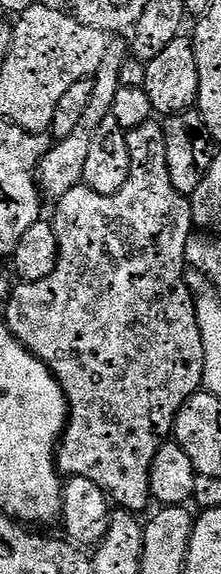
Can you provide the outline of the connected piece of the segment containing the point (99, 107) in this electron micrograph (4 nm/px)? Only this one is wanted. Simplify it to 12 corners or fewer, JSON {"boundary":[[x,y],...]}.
{"boundary":[[112,41],[93,75],[93,96],[77,129],[39,161],[48,199],[85,176],[101,120],[111,117],[129,46]]}

